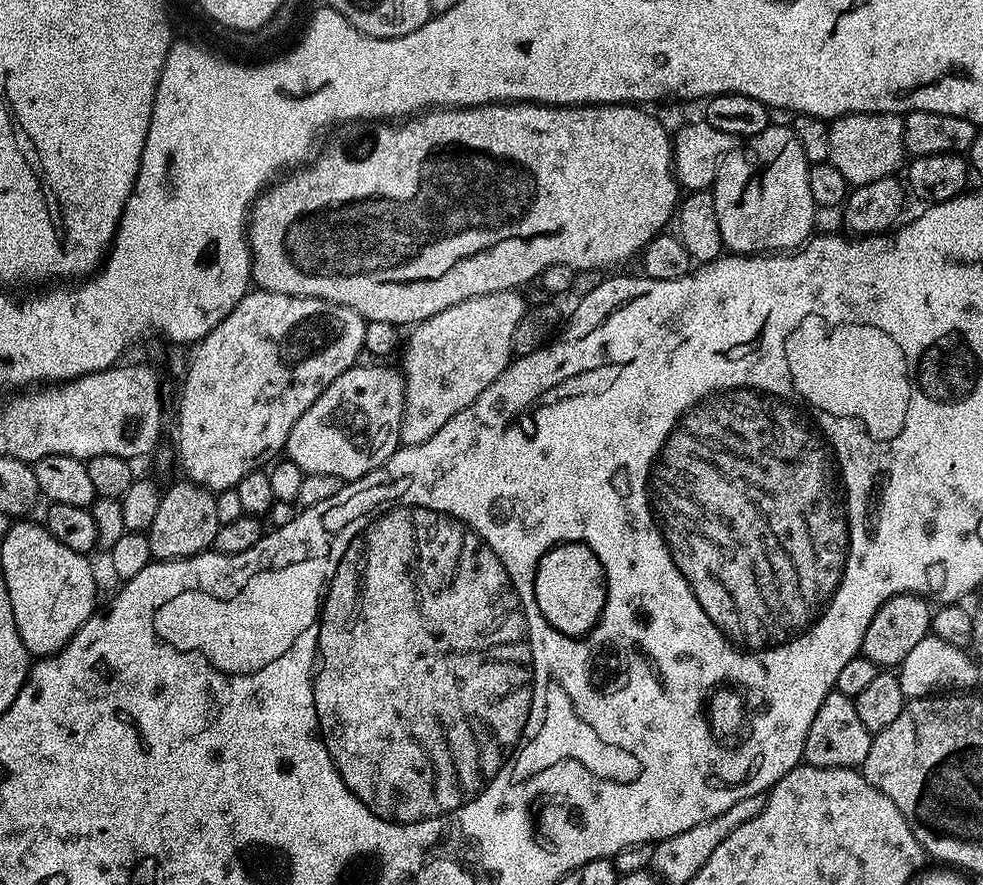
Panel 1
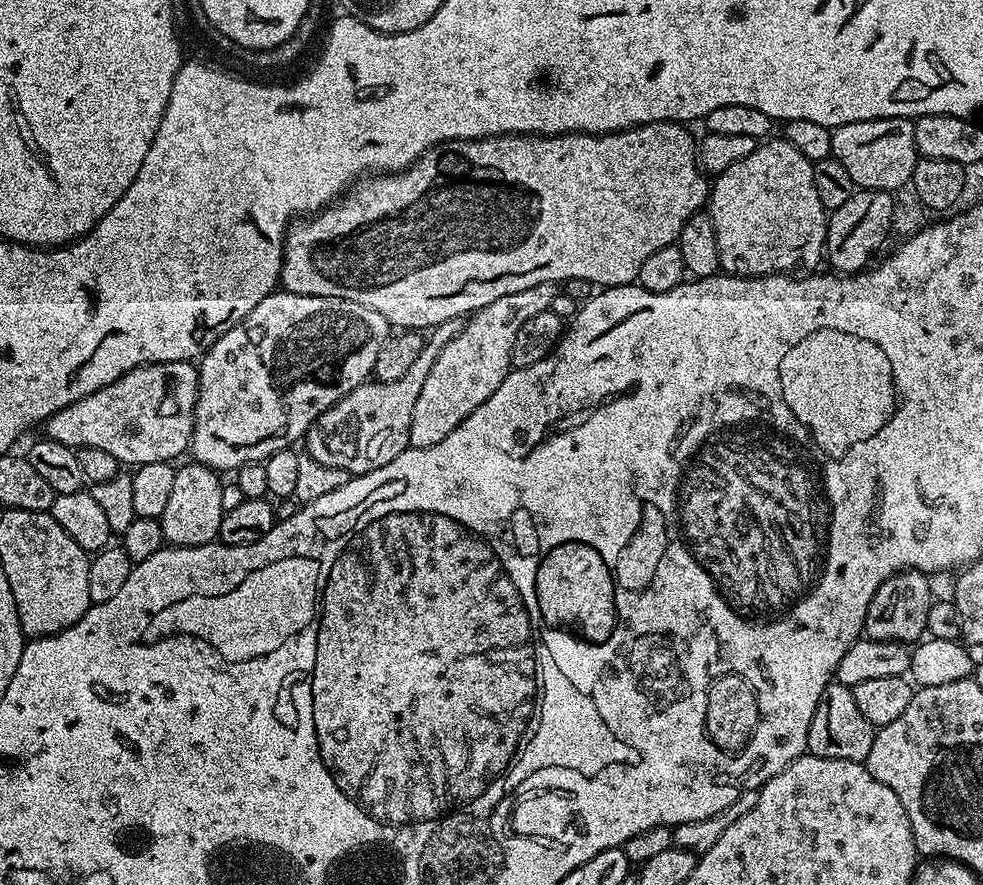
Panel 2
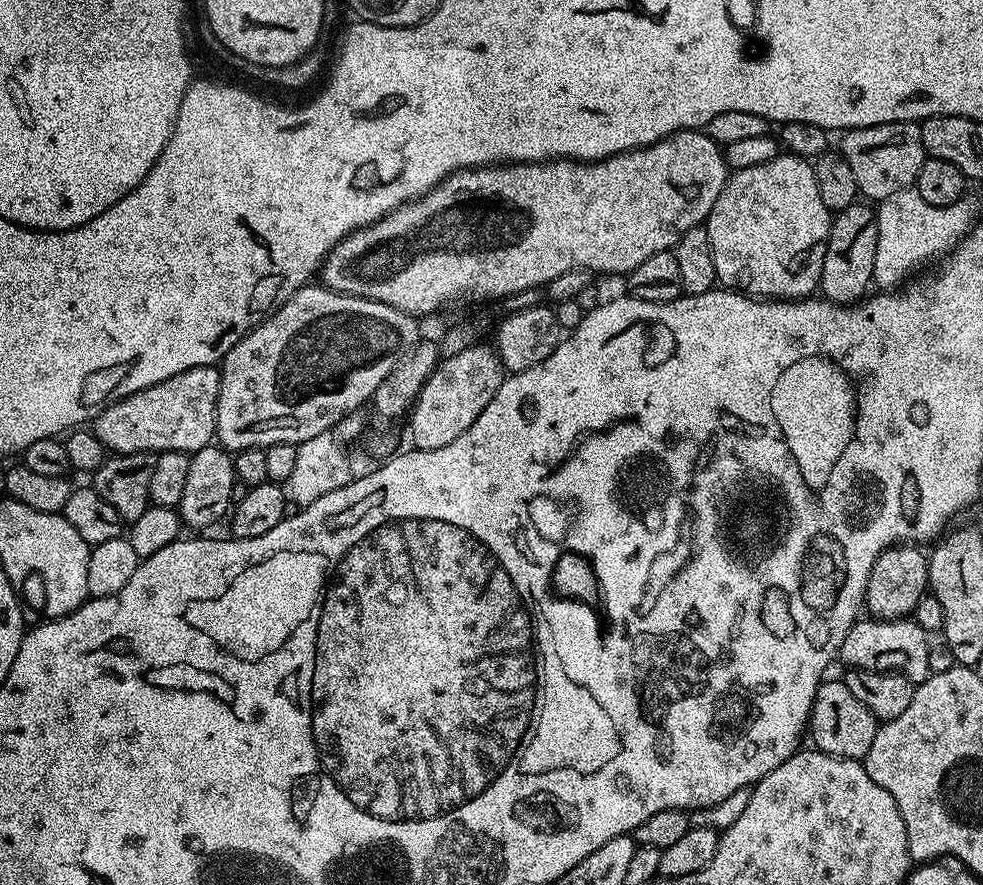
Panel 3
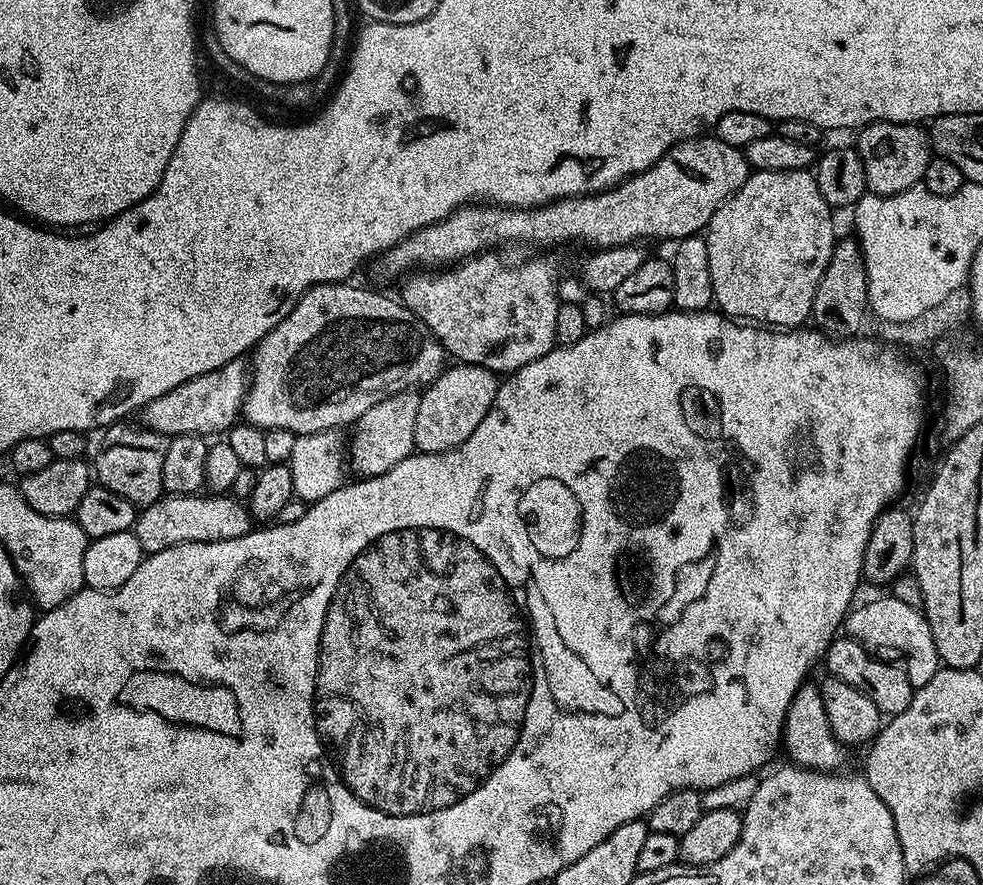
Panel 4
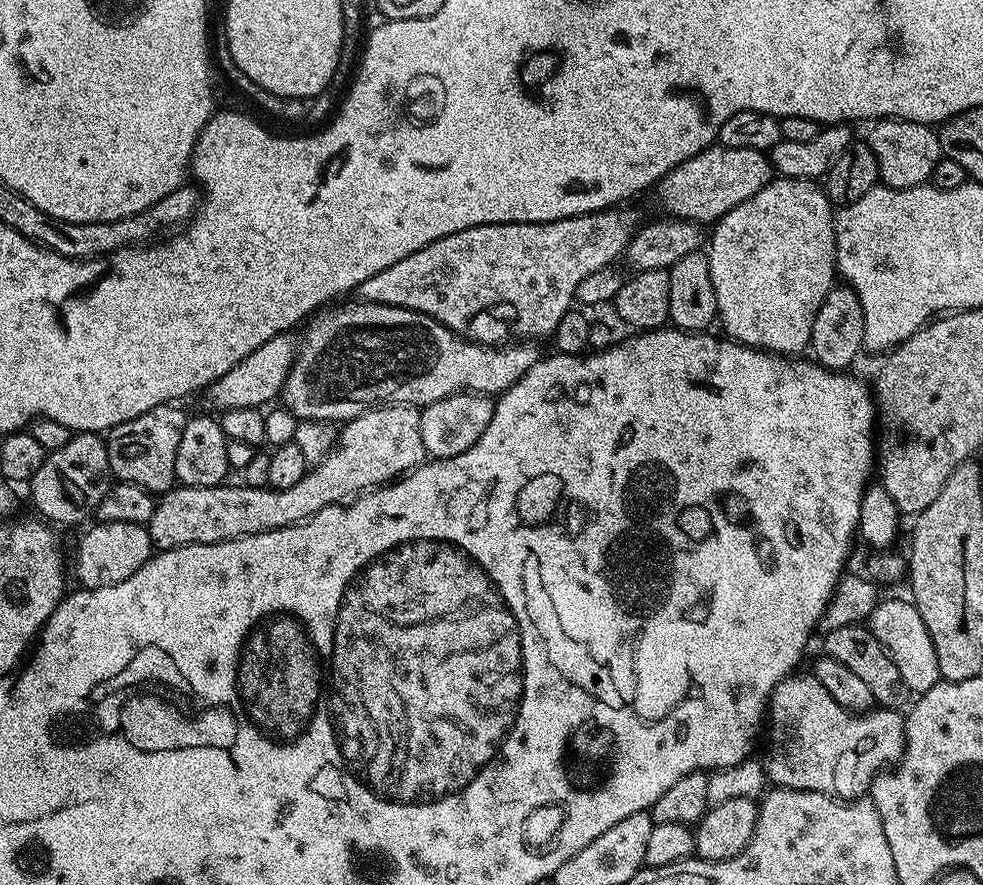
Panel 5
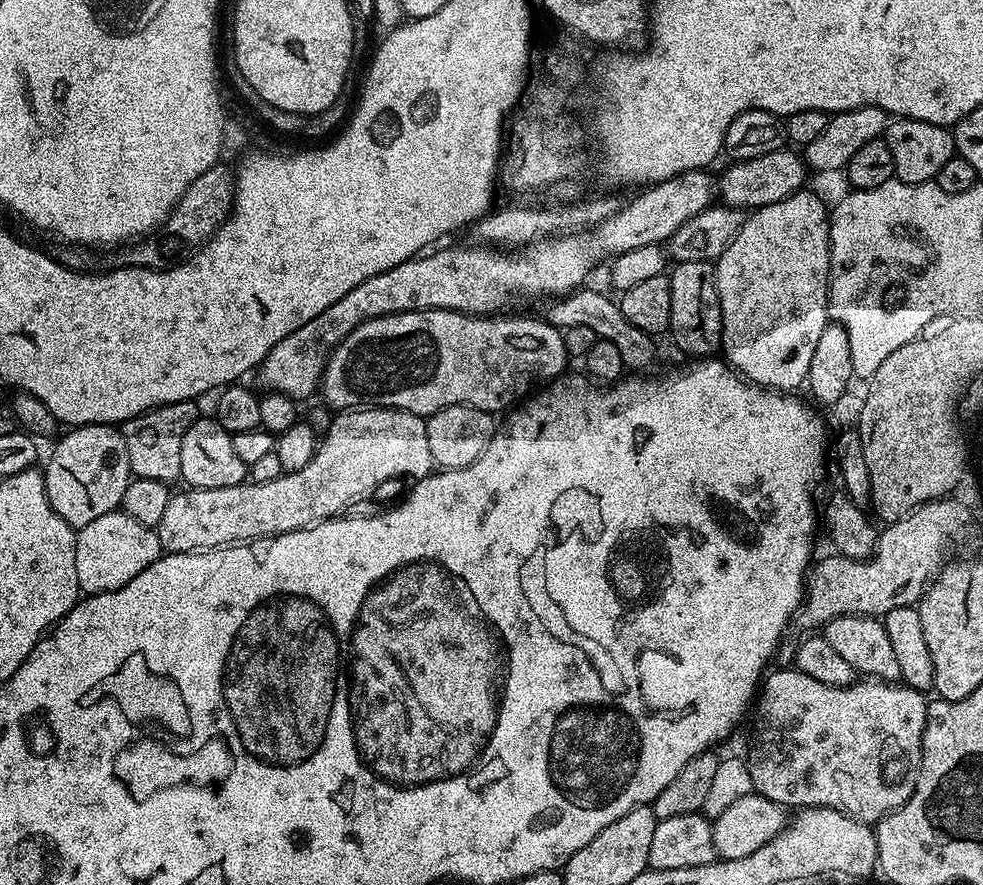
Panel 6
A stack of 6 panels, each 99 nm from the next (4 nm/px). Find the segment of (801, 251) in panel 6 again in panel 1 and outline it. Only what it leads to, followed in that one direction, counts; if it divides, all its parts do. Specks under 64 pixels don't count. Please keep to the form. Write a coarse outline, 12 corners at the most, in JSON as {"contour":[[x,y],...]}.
{"contour":[[769,123],[710,191],[738,256],[808,243],[818,209],[802,142]]}

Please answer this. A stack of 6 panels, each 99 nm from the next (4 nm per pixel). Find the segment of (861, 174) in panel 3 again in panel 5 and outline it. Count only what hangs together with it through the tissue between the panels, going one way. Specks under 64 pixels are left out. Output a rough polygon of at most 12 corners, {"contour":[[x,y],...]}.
{"contour":[[878,120],[866,136],[890,188],[918,188],[942,159],[935,127]]}

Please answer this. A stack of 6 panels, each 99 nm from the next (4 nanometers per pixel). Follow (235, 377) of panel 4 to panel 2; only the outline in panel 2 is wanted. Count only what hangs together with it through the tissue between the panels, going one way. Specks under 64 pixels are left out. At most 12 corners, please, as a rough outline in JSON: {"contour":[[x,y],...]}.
{"contour":[[144,364],[46,422],[121,465],[189,451],[200,369]]}

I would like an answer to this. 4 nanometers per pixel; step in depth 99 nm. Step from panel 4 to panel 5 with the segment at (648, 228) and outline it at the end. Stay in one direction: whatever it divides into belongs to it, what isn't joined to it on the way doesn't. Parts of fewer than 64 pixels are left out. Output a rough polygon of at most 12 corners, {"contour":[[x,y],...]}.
{"contour":[[713,146],[654,193],[669,217],[708,226],[773,178],[765,153]]}

